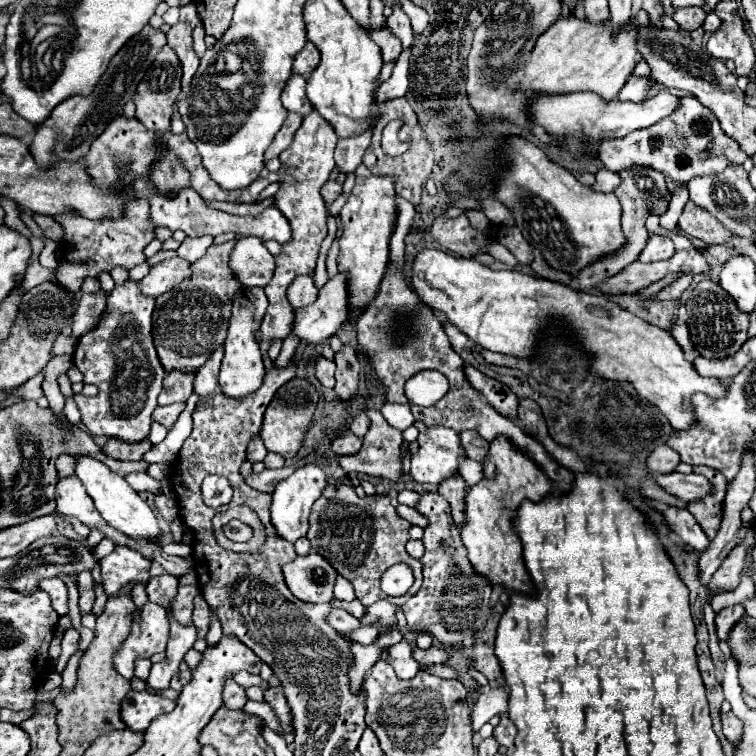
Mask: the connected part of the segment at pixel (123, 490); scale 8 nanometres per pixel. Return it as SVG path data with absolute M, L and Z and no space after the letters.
M76 454L74 464L76 464L76 476L84 484L88 496L96 504L96 510L104 516L104 520L108 524L112 524L114 528L118 528L120 532L124 532L128 536L136 536L136 538L142 536L142 538L152 538L152 540L160 538L162 532L158 528L158 520L156 520L152 508L136 494L136 490L132 490L132 486L120 474L112 472L106 464L102 464L100 460L96 460L90 454Z

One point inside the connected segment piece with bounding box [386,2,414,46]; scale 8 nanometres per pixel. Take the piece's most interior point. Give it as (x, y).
(398, 23)

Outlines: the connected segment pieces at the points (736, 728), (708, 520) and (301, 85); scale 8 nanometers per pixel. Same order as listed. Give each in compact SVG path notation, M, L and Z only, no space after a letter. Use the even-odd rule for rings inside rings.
M722 714L722 728L724 728L724 736L736 744L740 740L740 732L742 732L742 724L734 714Z
M694 466L694 472L706 476L712 482L714 490L712 490L712 496L690 502L688 510L694 514L694 518L702 526L702 530L710 538L714 538L720 528L720 522L722 522L722 502L724 502L724 492L726 492L726 484L724 484L726 478L720 474L720 470L714 470L710 466Z
M294 76L294 80L286 84L282 92L282 104L288 112L298 114L298 116L308 116L308 112L312 112L312 104L306 96L304 76Z

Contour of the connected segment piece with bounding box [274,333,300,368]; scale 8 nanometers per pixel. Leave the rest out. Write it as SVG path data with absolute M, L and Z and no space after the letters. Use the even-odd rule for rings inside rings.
M292 333L283 340L280 354L274 362L277 368L284 368L287 366L288 362L290 361L290 358L299 346L299 343L300 341L298 340L298 337L294 336L294 334Z

